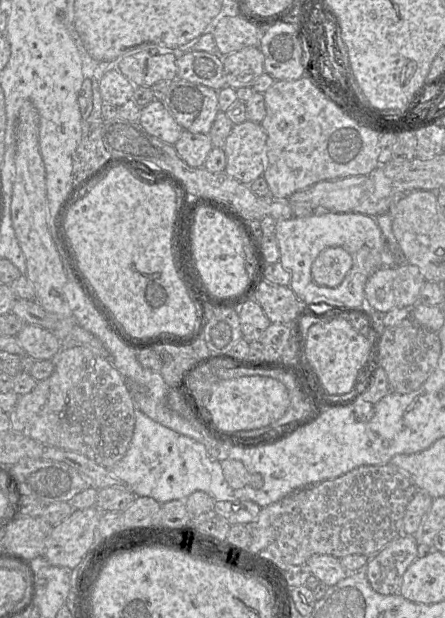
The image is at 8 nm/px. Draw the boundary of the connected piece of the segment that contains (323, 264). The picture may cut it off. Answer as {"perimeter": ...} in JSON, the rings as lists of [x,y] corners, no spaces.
{"perimeter":[[[328,247],[320,252],[311,267],[313,281],[323,287],[338,287],[353,266],[353,257],[342,247]]]}

